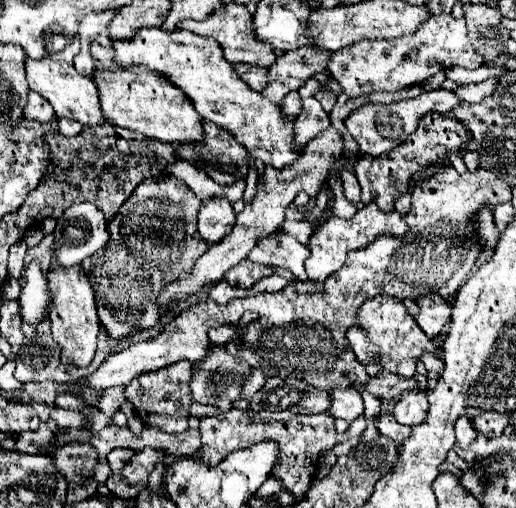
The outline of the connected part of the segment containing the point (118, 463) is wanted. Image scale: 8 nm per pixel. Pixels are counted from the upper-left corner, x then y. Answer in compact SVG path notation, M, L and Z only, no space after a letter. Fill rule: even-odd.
M128 448L114 449L106 457L111 472L119 472L127 464L127 462L132 458L134 454L135 452Z

